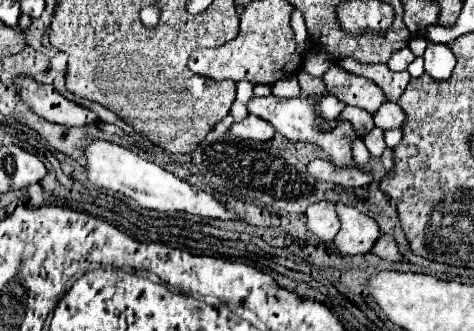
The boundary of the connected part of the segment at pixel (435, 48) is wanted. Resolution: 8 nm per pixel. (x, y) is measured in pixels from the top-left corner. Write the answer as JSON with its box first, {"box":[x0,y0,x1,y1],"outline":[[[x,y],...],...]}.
{"box":[425,44,455,80],"outline":[[[429,44],[425,54],[425,72],[433,78],[433,80],[449,80],[453,68],[455,68],[455,56],[451,52],[451,48],[447,44]]]}

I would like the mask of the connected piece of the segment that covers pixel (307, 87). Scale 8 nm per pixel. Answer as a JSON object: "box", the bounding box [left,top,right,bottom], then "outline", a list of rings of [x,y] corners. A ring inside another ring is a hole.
{"box":[297,70,327,96],"outline":[[[303,70],[297,74],[297,80],[299,80],[299,86],[301,86],[301,96],[309,96],[309,94],[321,94],[325,96],[327,94],[327,88],[323,84],[321,78],[313,78],[309,74],[305,74]]]}

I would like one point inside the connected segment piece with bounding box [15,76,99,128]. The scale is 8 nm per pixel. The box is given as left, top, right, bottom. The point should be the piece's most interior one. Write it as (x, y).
(45, 100)

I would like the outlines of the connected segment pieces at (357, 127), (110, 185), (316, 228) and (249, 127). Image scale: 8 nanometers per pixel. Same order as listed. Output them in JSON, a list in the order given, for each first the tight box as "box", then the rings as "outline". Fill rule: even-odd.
[{"box":[321,106,375,138],"outline":[[[345,106],[345,110],[343,110],[335,120],[325,122],[325,124],[321,126],[321,132],[331,132],[331,130],[335,130],[335,126],[337,126],[339,122],[349,122],[351,128],[353,128],[353,132],[355,132],[359,138],[367,136],[367,134],[373,130],[373,126],[375,126],[375,124],[373,124],[373,116],[367,114],[365,110],[353,108],[353,106]]]},{"box":[85,140,241,220],"outline":[[[103,140],[93,142],[85,148],[85,158],[89,162],[87,170],[89,170],[91,184],[97,184],[113,192],[121,192],[127,198],[135,200],[141,208],[159,210],[159,212],[189,212],[189,214],[197,214],[203,218],[217,218],[217,220],[241,220],[241,216],[235,210],[229,210],[219,200],[215,200],[211,194],[197,190],[185,180],[179,180],[169,170],[149,160],[143,160],[141,156],[137,156],[135,152],[119,144],[111,144]]]},{"box":[307,200,339,242],"outline":[[[329,200],[311,204],[307,208],[307,228],[323,242],[331,242],[339,232],[339,216],[335,204]]]},{"box":[231,114,275,142],"outline":[[[249,114],[243,122],[237,122],[231,126],[231,132],[233,136],[241,136],[241,138],[251,138],[251,140],[257,140],[257,142],[267,142],[273,138],[275,130],[269,122]]]}]

